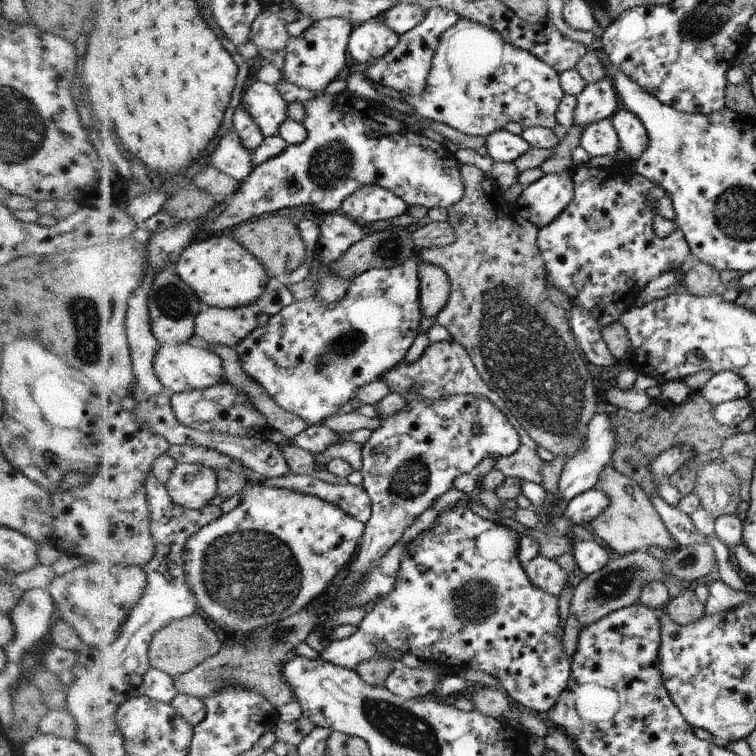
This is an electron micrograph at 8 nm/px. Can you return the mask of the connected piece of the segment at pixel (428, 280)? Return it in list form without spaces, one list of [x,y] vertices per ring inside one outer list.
[[[428,262],[418,263],[420,284],[420,312],[424,316],[436,316],[446,306],[450,294],[448,274]]]

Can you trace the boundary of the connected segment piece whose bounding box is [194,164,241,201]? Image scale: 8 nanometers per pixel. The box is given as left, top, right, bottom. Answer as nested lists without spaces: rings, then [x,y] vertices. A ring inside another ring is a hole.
[[[210,164],[194,176],[195,185],[213,194],[218,200],[235,195],[240,189],[240,181],[222,172],[218,167]]]

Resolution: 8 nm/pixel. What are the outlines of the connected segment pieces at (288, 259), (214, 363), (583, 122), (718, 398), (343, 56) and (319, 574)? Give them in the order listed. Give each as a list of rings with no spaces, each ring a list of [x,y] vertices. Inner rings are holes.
[[[280,213],[264,215],[238,226],[232,235],[260,258],[260,262],[264,263],[272,278],[298,270],[308,258],[308,246],[306,246],[306,240],[302,238],[298,222],[288,215],[280,216]]]
[[[189,343],[163,345],[156,358],[155,369],[164,386],[167,386],[173,394],[206,390],[226,381],[226,368],[222,356],[210,348],[200,348]]]
[[[606,76],[598,82],[587,84],[577,96],[573,125],[585,129],[599,120],[613,118],[616,106],[618,102],[610,78]]]
[[[722,371],[715,373],[698,392],[708,404],[717,405],[721,402],[747,398],[748,385],[739,374]]]
[[[325,18],[316,21],[302,36],[291,39],[286,53],[282,55],[284,78],[314,94],[324,92],[332,82],[343,78],[351,65],[348,40],[355,27],[345,18]]]
[[[176,445],[169,452],[179,463],[200,463],[217,471],[244,471],[250,480],[238,508],[225,513],[211,525],[204,526],[186,545],[188,582],[198,594],[201,612],[221,631],[250,636],[257,630],[284,622],[306,610],[330,588],[342,570],[345,572],[348,560],[358,548],[358,542],[363,542],[365,524],[336,503],[297,490],[265,487],[260,484],[262,478],[256,472],[246,468],[243,462],[238,462],[238,458],[222,454],[216,448]]]

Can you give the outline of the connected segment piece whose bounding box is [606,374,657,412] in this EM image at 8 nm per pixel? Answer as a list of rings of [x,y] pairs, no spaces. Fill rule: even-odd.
[[[638,374],[636,382],[632,384],[630,390],[610,387],[606,391],[606,405],[612,405],[615,409],[624,409],[632,412],[646,410],[654,401],[646,394],[646,390],[656,386],[657,380]]]

